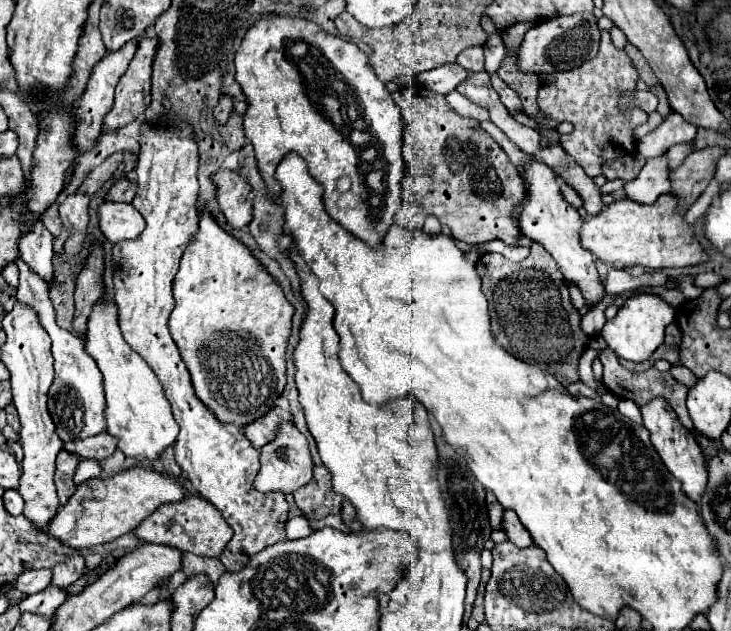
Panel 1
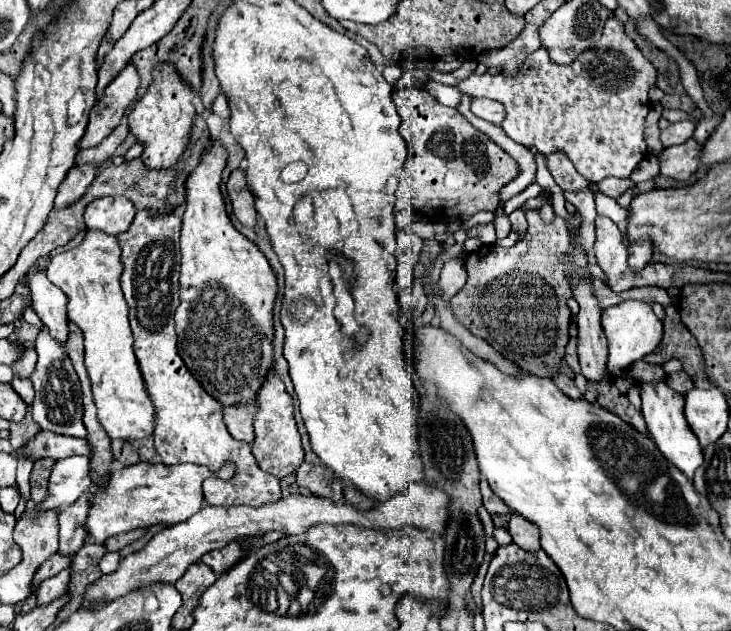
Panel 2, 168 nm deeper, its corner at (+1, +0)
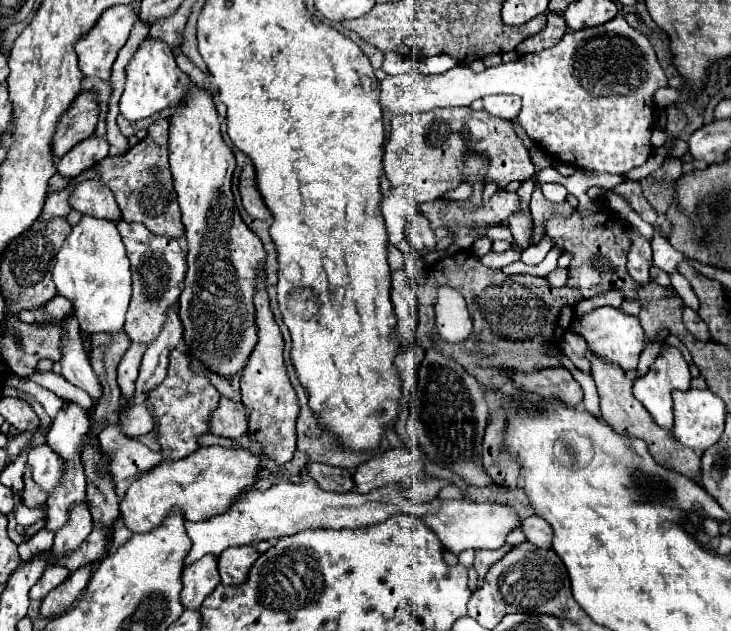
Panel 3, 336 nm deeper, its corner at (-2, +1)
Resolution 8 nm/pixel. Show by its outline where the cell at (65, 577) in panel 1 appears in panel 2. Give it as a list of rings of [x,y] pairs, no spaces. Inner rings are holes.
[[[80,496],[72,506],[58,510],[60,554],[74,556],[74,552],[78,552],[84,546],[84,538],[88,536],[86,516],[88,516],[88,498],[86,496]]]

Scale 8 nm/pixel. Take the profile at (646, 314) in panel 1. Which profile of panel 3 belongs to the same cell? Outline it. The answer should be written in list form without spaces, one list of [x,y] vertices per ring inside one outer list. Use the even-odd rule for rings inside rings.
[[[599,307],[593,313],[575,321],[575,325],[577,325],[577,331],[585,337],[587,345],[589,345],[589,351],[597,353],[599,357],[603,357],[607,361],[613,361],[613,363],[621,365],[623,371],[633,371],[635,369],[635,365],[639,361],[639,355],[647,345],[641,321],[633,315],[623,313],[621,309],[615,309],[615,307]]]

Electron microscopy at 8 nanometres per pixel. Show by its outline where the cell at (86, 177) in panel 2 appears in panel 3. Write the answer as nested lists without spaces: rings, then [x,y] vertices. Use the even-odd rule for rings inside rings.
[[[93,135],[87,141],[75,145],[65,157],[61,157],[57,171],[61,173],[61,177],[73,179],[79,173],[83,173],[85,169],[93,167],[97,161],[103,161],[107,157],[107,153],[109,153],[107,139]]]

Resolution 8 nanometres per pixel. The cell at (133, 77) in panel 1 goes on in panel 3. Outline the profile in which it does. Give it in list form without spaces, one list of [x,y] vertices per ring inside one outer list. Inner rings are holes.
[[[89,89],[83,91],[71,109],[61,117],[57,133],[53,137],[53,153],[55,157],[63,157],[71,151],[77,143],[85,141],[87,137],[95,135],[95,127],[99,121],[99,101],[97,91]]]

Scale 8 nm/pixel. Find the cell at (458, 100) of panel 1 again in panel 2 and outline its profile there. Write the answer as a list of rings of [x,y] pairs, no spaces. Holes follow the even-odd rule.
[[[474,98],[472,100],[472,112],[486,120],[486,122],[492,122],[492,124],[502,124],[504,118],[506,118],[506,110],[500,102],[496,100],[486,100],[486,98]]]

